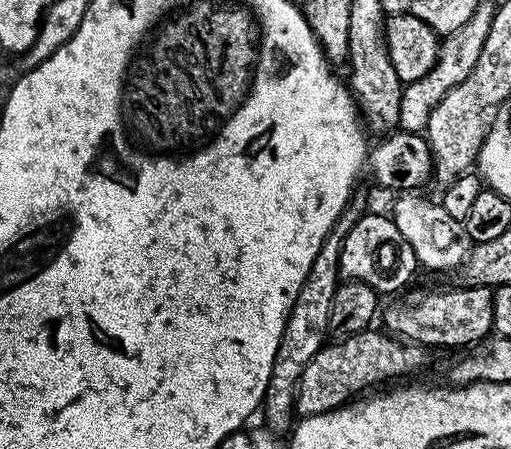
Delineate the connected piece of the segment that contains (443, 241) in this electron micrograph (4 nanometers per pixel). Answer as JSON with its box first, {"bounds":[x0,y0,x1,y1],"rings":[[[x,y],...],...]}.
{"bounds":[390,191,473,270],"rings":[[[404,191],[392,205],[390,216],[392,222],[402,231],[406,243],[414,247],[414,255],[421,266],[428,269],[456,269],[459,270],[468,258],[468,251],[473,241],[468,238],[463,224],[452,216],[446,215],[443,204],[427,201],[416,191]]]}

